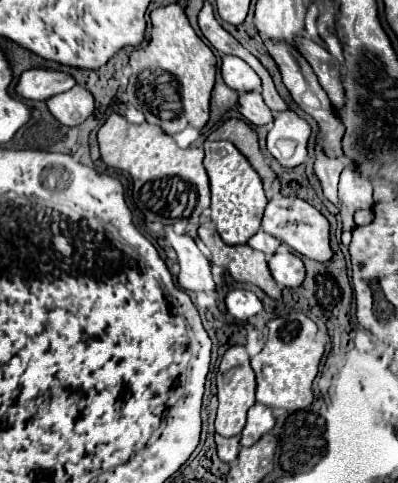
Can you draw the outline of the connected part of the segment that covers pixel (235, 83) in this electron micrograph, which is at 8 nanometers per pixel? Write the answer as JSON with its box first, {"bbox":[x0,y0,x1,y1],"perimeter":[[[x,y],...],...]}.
{"bbox":[221,55,261,91],"perimeter":[[[225,55],[221,61],[221,75],[225,83],[235,91],[261,91],[261,79],[239,57]]]}

